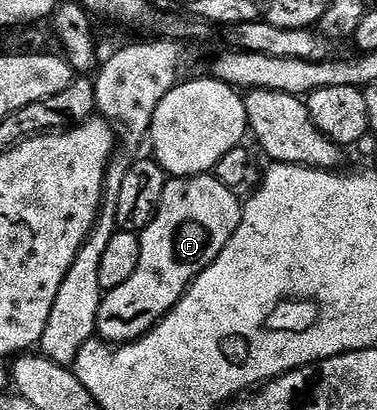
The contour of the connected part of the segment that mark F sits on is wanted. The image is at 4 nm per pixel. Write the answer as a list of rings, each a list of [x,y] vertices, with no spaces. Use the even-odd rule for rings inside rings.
[[[214,175],[171,177],[168,180],[155,218],[139,234],[141,263],[137,263],[137,271],[133,271],[132,277],[121,283],[121,287],[104,292],[95,328],[98,340],[106,341],[112,347],[139,340],[187,294],[196,275],[215,262],[241,223],[243,205],[235,197],[238,197],[236,190],[225,187],[225,183],[221,183]]]

